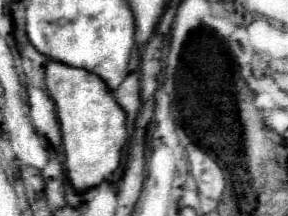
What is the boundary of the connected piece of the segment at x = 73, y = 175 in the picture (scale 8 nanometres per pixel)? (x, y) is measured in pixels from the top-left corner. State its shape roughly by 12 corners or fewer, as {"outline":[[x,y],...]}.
{"outline":[[50,61],[76,193],[120,165],[126,115],[98,75]]}

